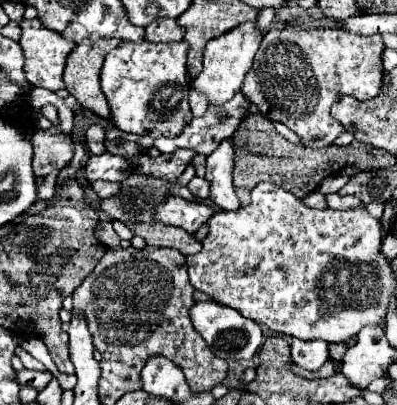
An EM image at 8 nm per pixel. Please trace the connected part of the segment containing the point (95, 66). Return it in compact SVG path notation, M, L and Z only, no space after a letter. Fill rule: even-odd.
M84 39L76 43L64 67L64 83L68 93L74 95L80 105L102 117L108 117L108 103L104 101L104 93L100 89L100 65L104 55L120 43L120 39L100 39L96 43Z

